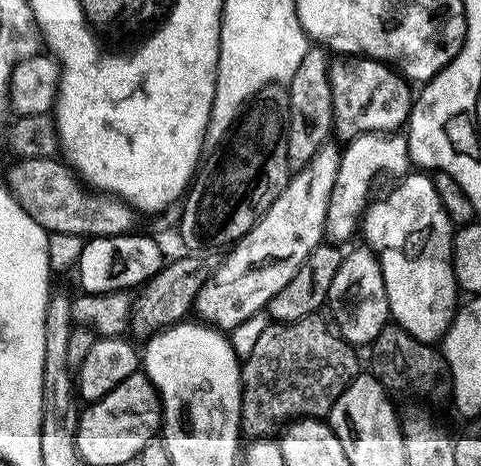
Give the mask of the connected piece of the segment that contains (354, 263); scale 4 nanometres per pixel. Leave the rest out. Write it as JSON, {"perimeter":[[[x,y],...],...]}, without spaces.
{"perimeter":[[[369,249],[354,251],[343,258],[340,269],[336,269],[336,277],[332,277],[332,285],[326,294],[326,303],[350,303],[346,307],[346,328],[340,334],[351,345],[368,345],[384,329],[391,318],[388,305],[388,293],[384,289],[384,277],[378,265],[375,252]]]}

